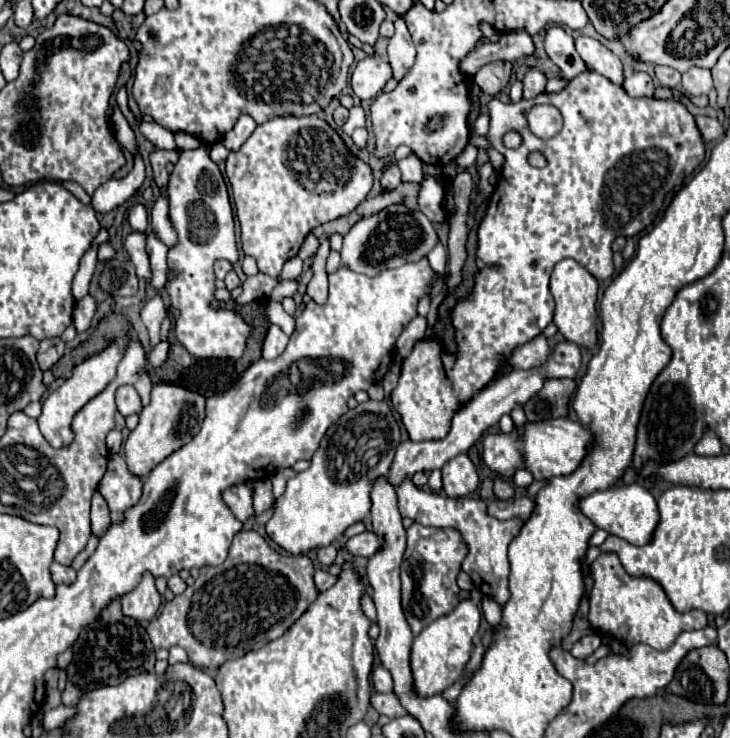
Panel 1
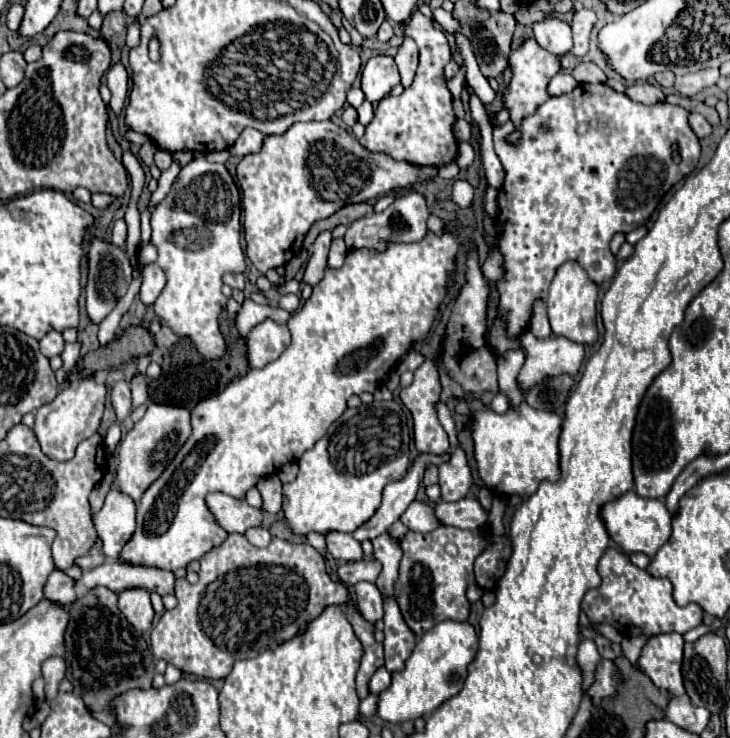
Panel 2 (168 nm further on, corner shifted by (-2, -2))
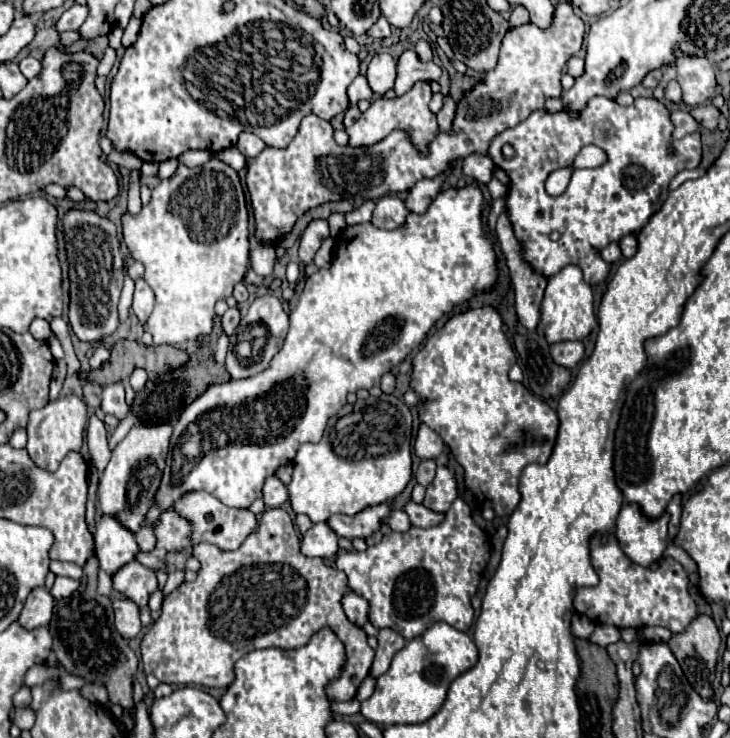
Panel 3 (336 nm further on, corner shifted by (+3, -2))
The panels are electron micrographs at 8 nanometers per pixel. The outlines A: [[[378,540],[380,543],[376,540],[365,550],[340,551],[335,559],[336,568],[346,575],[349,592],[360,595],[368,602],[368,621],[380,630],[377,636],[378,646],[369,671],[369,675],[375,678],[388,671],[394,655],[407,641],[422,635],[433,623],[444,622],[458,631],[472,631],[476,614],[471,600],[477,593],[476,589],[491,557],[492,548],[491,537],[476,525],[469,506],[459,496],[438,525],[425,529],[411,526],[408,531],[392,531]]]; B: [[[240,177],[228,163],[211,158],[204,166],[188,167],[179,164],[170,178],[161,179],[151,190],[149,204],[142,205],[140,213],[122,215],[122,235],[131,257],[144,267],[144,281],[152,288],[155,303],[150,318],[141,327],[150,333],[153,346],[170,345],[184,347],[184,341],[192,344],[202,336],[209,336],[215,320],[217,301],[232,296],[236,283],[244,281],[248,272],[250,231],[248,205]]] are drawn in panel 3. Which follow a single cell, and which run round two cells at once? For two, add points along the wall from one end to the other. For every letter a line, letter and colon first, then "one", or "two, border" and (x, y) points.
A: two, border (379, 629), (384, 627), (392, 628), (406, 642)
B: one

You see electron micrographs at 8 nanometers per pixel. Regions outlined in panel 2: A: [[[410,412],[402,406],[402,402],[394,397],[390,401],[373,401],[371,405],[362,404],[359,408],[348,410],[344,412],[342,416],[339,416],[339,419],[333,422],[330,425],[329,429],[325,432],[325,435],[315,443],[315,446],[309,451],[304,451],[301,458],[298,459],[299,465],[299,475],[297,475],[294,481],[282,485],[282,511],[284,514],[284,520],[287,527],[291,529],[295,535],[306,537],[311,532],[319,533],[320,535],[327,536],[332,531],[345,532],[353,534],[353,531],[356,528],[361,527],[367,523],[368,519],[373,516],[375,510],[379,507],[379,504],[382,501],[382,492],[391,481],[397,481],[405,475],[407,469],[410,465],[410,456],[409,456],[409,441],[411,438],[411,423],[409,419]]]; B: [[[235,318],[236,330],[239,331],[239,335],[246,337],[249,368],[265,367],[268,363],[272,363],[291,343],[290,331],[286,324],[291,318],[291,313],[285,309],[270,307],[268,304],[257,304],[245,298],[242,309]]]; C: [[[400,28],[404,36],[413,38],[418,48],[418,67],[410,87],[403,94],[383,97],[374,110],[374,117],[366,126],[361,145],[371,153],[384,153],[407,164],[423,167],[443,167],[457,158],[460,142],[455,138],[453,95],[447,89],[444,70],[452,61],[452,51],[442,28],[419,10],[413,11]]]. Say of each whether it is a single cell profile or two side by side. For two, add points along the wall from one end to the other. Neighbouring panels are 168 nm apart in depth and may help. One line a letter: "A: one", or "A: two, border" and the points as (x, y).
A: one
B: two, border (285, 324), (278, 323), (271, 318), (266, 318), (256, 324), (246, 336)
C: one

